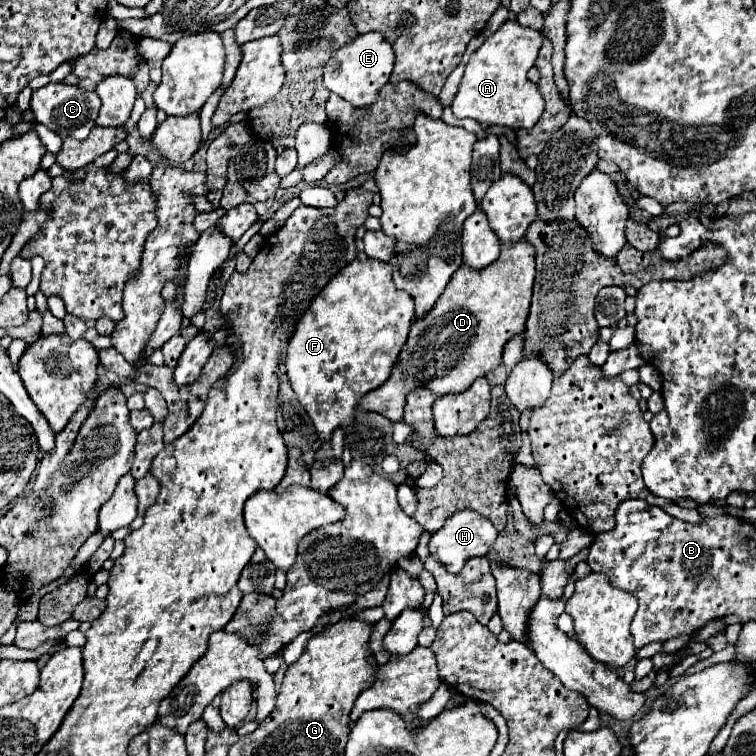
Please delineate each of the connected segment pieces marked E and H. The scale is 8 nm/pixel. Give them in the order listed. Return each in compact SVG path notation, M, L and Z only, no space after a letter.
M368 31L358 35L354 41L340 47L324 65L324 87L342 99L350 101L354 107L370 105L376 99L376 93L382 85L388 83L394 67L394 49L392 45L378 33Z
M462 509L458 513L450 515L444 521L442 529L438 529L432 535L432 539L430 539L430 555L438 563L442 563L450 573L460 573L468 559L488 555L488 551L492 549L496 537L498 537L498 531L494 529L494 525L486 517L482 517L480 513L476 513L472 509Z

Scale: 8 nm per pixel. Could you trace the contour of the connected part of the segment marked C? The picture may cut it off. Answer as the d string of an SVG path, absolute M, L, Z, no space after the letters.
M48 83L46 87L34 91L30 107L34 109L36 121L58 133L62 139L74 137L74 139L86 139L96 125L96 117L100 111L100 97L96 91L86 91L78 89L74 85L66 83Z

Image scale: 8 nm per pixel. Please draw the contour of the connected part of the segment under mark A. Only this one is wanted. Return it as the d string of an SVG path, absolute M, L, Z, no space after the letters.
M506 21L470 57L460 91L452 103L453 114L459 119L472 118L480 123L506 125L514 131L532 129L544 113L544 99L526 73L536 63L542 39L538 29L522 27L518 21Z

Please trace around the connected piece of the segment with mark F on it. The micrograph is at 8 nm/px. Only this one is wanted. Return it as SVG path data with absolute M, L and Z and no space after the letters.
M354 259L352 263L348 263L344 271L332 277L328 287L324 287L320 295L312 301L310 309L306 309L306 313L300 317L296 333L292 333L288 341L288 379L306 413L310 415L318 437L322 437L324 441L326 437L332 437L334 429L346 429L352 423L354 411L362 395L380 387L390 377L400 349L408 339L408 331L414 319L414 299L408 293L396 289L392 281L392 271L394 269L390 263L380 263L372 259Z

